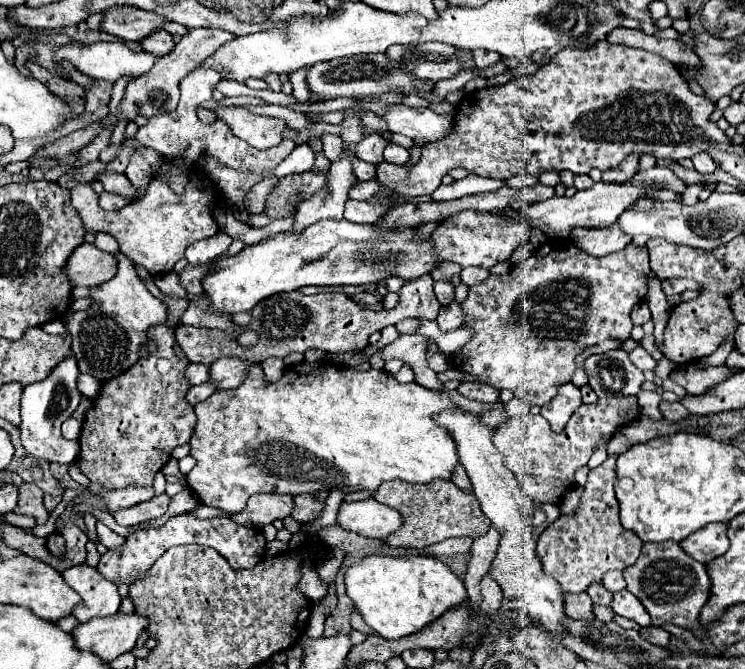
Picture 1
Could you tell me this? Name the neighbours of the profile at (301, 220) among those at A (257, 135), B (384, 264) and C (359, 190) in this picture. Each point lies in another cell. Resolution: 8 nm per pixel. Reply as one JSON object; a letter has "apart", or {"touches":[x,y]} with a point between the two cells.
{"A":"apart","B":{"touches":[314,222]},"C":{"touches":[350,189]}}

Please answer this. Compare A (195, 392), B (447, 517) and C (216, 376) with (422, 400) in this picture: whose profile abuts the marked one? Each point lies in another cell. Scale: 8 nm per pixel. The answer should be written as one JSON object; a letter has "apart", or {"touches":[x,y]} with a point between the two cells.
{"A":{"touches":[204,399]},"B":{"touches":[411,482]},"C":{"touches":[239,384]}}

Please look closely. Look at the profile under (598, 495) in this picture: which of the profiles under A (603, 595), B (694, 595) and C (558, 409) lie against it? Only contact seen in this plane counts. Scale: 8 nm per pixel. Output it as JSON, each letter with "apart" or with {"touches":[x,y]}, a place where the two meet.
{"A":{"touches":[590,583]},"B":{"touches":[636,559]},"C":"apart"}

